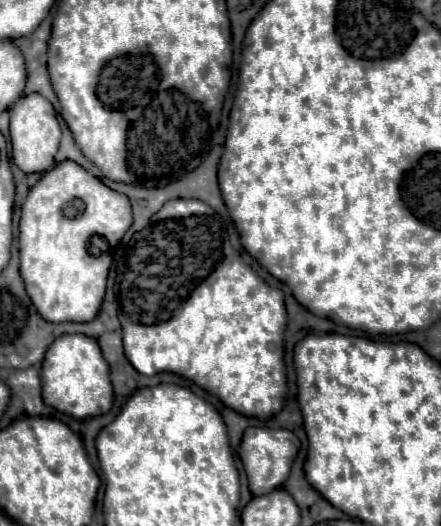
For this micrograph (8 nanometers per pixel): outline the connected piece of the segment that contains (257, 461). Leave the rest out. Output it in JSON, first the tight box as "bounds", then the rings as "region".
{"bounds":[238,427,300,495],"region":[[[248,427],[242,435],[238,455],[242,459],[244,471],[248,475],[248,485],[252,495],[266,495],[278,489],[290,475],[290,463],[300,447],[298,437],[288,429],[268,429],[268,427]]]}

